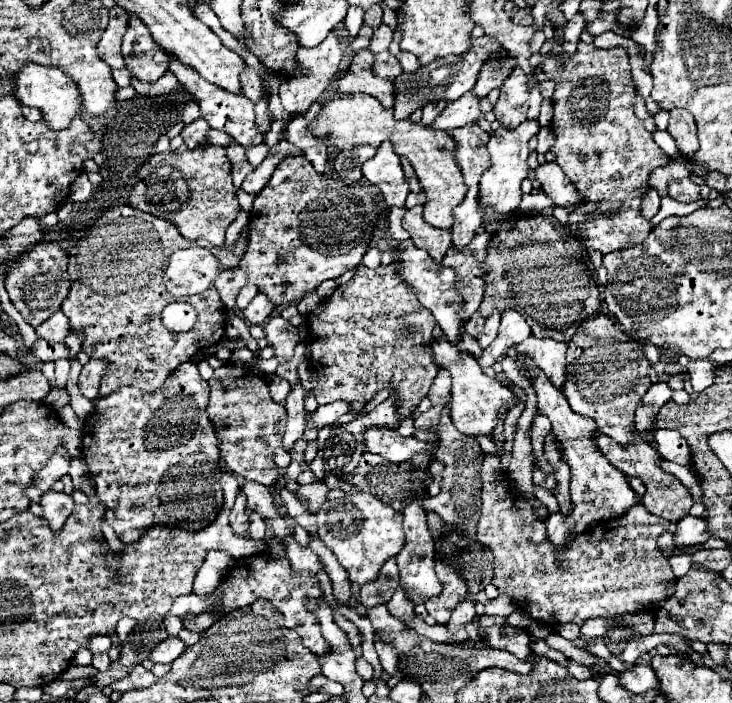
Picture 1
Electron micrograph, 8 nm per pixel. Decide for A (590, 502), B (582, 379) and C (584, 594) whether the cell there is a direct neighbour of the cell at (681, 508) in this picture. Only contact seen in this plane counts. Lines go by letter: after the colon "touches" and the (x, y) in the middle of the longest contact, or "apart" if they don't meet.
A: touches (608, 459)
B: touches (622, 444)
C: touches (655, 514)

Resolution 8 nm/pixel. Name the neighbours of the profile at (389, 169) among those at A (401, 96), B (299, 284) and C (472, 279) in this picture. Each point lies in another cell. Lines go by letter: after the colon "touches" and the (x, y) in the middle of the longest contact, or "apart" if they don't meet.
A: apart
B: touches (375, 188)
C: apart

